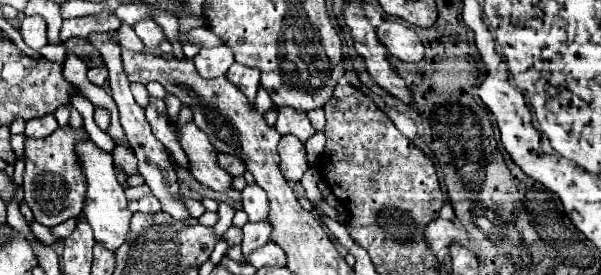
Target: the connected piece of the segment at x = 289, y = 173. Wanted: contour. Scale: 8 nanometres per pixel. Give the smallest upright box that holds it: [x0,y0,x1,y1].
[277,135,309,183]

